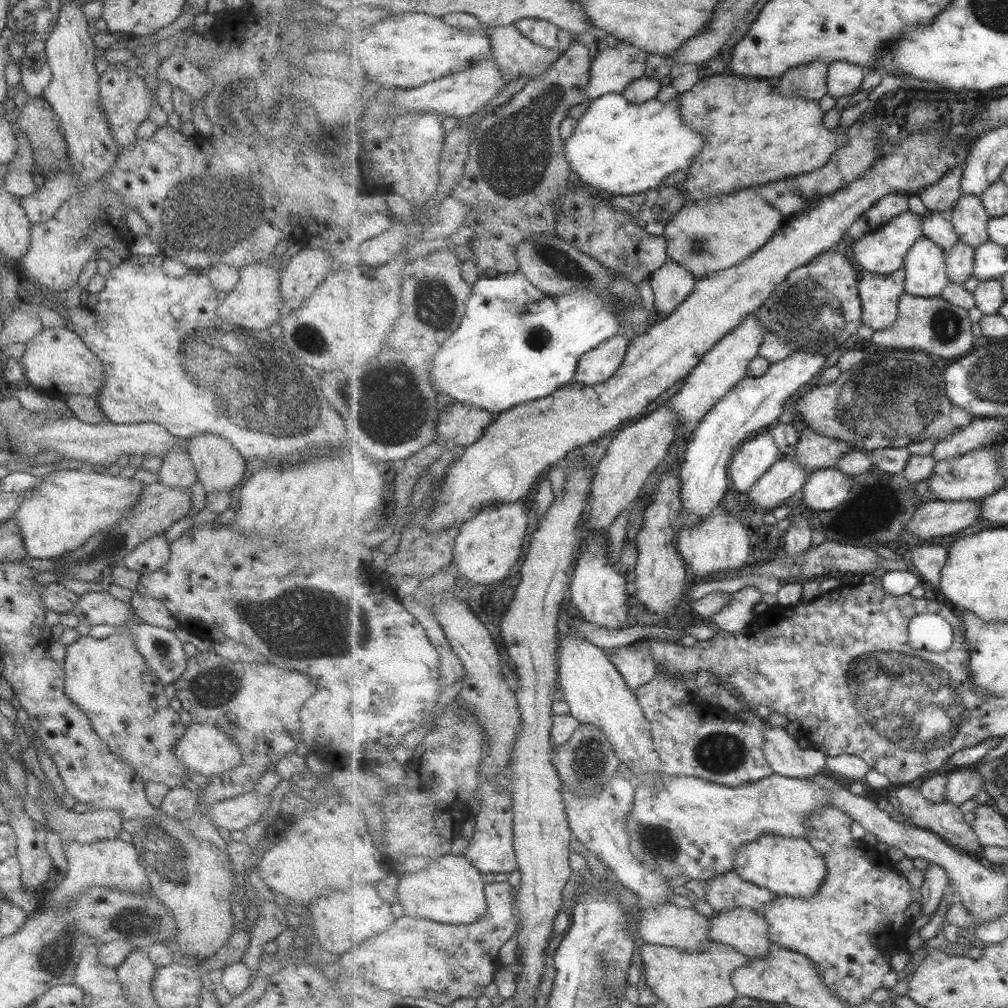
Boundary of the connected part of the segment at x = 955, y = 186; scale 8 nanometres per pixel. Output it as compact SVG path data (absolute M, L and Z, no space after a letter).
M964 165L956 167L947 174L938 184L927 187L919 194L926 208L931 211L939 211L942 214L950 214L957 201L962 197L962 180Z

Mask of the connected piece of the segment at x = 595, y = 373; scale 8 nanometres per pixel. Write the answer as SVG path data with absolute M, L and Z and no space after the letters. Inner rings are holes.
M619 334L595 350L582 355L575 382L591 386L611 379L624 362L629 345L628 337Z

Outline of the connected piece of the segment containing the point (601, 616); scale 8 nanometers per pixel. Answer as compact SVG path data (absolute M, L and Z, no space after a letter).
M591 534L582 540L585 552L572 571L568 597L571 604L583 614L585 620L607 628L621 628L628 626L629 606L627 606L627 586L625 586L627 580L609 558L605 540L606 534Z

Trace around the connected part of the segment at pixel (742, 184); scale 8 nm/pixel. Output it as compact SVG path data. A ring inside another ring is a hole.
M721 74L701 80L689 92L680 96L681 116L690 127L706 136L703 152L695 159L693 168L686 172L687 180L681 186L686 194L686 204L817 171L825 167L837 150L846 145L848 138L840 132L847 127L838 124L835 128L827 128L824 109L817 100L779 96L778 82Z

